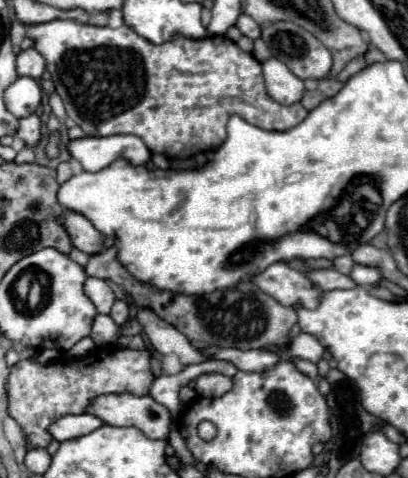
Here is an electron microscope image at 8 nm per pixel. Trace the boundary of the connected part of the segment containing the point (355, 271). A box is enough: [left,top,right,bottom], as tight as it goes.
[349,263,383,287]

